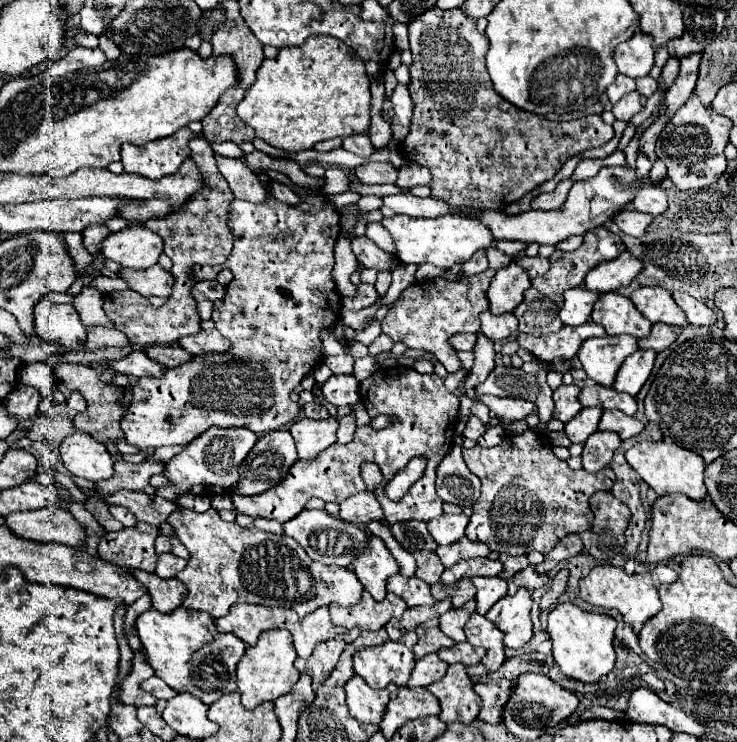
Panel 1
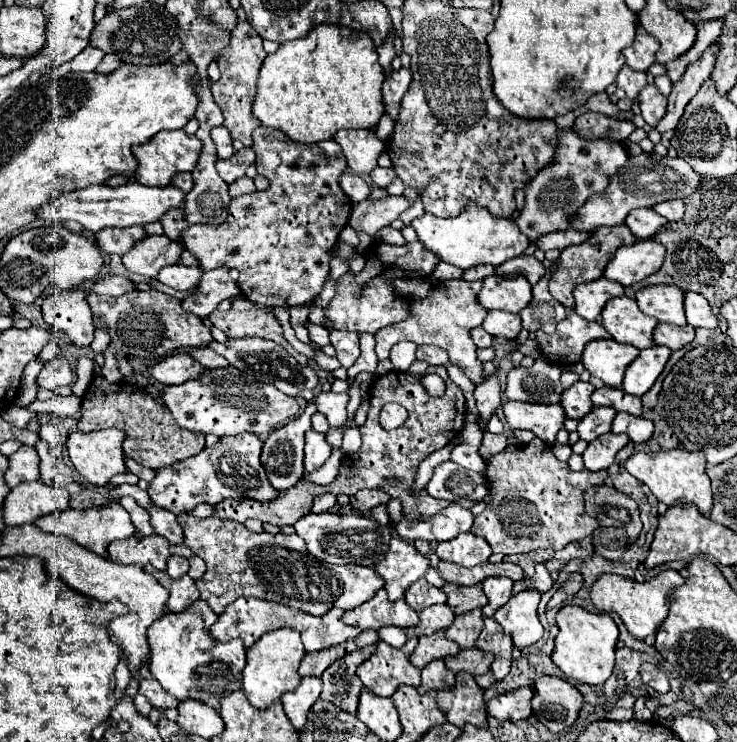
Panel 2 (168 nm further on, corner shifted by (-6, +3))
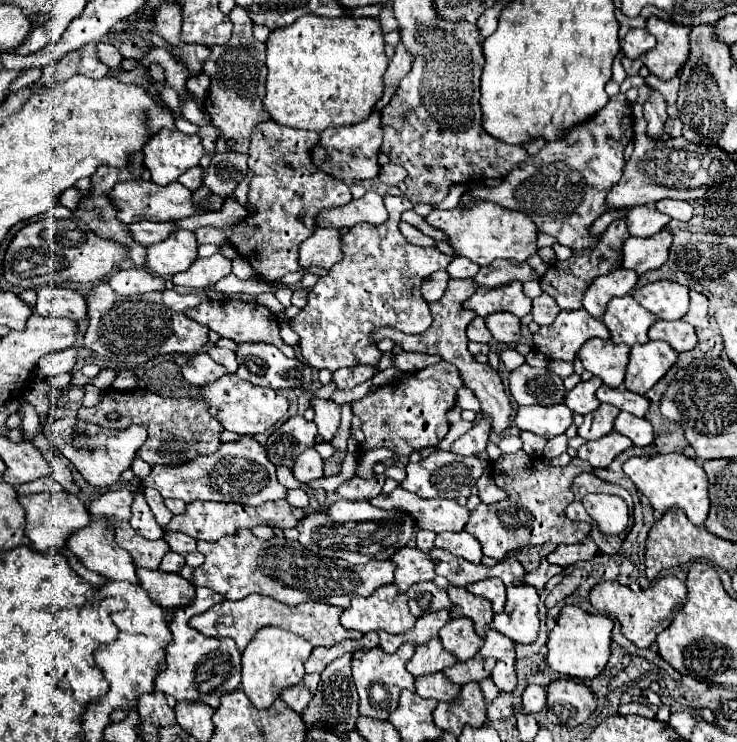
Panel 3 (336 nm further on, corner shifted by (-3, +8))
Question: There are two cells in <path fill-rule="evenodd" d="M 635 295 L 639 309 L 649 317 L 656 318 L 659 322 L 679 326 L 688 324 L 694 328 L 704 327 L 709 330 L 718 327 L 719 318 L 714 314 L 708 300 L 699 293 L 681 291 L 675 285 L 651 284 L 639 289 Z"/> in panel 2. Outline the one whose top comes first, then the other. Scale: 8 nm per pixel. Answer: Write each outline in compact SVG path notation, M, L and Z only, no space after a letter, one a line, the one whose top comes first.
M651 284L635 294L639 309L659 322L671 325L687 324L684 292L675 285Z
M693 291L684 292L684 305L687 324L705 329L716 329L719 318L713 312L708 300Z

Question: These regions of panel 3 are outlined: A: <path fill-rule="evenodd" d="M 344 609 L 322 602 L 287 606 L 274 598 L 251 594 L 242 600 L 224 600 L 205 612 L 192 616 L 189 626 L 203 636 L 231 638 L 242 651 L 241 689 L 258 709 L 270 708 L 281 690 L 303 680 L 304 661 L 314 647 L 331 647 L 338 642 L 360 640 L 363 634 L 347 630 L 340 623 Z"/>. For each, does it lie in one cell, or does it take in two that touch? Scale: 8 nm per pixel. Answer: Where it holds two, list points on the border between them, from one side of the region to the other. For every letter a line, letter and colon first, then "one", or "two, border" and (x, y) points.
A: two, border (314, 646), (291, 631), (271, 625), (260, 628), (242, 651)

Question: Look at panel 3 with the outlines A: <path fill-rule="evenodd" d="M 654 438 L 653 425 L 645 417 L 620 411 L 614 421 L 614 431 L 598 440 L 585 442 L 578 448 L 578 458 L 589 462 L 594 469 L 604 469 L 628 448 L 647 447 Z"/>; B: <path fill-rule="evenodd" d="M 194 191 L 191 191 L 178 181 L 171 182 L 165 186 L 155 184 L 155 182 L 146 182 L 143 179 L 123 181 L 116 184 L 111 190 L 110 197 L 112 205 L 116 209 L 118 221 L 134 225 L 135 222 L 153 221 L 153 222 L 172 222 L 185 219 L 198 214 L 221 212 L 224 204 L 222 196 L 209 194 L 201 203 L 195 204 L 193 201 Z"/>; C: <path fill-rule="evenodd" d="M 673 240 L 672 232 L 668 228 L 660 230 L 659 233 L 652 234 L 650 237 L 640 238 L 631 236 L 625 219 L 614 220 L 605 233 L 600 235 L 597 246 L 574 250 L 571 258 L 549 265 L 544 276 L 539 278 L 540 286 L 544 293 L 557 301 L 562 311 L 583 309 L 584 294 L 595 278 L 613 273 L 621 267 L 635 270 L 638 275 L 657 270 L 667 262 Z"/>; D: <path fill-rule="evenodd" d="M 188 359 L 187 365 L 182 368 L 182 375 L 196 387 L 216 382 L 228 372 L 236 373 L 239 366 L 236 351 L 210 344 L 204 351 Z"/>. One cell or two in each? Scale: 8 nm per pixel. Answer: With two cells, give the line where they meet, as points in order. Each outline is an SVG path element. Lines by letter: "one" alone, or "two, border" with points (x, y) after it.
A: two, border (614, 431), (625, 435), (634, 445)
B: one
C: two, border (631, 236), (622, 246), (622, 266)
D: two, border (205, 350), (212, 359), (228, 371)

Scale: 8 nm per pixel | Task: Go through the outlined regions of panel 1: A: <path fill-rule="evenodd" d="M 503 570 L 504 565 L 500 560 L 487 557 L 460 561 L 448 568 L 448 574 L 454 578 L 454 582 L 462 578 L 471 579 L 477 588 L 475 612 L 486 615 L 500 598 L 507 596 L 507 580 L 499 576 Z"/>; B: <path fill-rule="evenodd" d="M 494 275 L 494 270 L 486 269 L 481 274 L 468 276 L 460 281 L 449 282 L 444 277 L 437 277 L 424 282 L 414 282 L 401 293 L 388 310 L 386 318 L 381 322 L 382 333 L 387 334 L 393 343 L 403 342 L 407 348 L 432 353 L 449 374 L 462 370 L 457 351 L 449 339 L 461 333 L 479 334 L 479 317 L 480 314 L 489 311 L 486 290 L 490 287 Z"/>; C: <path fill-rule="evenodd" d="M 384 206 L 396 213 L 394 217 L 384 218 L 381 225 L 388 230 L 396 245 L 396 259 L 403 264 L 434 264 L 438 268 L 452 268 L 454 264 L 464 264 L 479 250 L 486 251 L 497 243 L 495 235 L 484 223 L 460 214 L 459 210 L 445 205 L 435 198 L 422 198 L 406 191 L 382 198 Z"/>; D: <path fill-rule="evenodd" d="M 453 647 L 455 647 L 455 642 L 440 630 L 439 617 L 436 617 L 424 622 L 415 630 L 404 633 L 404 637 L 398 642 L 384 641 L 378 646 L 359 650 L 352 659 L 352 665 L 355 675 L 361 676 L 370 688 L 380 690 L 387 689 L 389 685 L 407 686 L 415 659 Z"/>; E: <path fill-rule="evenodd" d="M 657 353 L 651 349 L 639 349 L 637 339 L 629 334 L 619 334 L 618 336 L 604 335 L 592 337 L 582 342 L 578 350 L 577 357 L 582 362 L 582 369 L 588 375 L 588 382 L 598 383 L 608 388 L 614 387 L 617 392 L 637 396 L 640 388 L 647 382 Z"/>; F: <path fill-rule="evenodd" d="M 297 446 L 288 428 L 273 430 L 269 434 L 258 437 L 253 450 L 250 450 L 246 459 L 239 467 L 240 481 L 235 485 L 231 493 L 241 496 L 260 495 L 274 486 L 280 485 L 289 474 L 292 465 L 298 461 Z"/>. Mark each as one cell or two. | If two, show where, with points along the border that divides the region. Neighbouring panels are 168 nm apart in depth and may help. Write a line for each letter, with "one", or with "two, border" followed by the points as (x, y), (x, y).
A: two, border (498, 575), (474, 576), (471, 579)
B: one
C: two, border (459, 213), (443, 213), (436, 217), (396, 215)
D: two, border (415, 630), (417, 640), (412, 646), (412, 653), (415, 658)
E: two, border (639, 349), (619, 366), (613, 386)
F: one

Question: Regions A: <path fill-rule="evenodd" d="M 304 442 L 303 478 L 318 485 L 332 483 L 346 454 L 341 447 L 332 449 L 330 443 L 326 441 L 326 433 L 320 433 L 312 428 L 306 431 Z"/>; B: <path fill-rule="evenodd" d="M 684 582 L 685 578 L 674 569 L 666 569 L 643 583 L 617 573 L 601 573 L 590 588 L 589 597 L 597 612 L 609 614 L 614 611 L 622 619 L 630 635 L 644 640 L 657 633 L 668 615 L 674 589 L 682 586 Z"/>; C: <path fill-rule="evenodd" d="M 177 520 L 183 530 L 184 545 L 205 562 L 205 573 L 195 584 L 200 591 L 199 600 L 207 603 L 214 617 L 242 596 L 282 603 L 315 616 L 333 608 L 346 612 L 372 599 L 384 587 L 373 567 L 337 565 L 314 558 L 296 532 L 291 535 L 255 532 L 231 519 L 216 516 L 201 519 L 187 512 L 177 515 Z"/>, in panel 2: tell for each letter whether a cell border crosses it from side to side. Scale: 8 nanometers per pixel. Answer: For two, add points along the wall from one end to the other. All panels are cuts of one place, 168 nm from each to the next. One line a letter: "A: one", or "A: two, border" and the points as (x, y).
A: two, border (333, 449), (329, 457), (318, 468), (305, 472)
B: one
C: one

